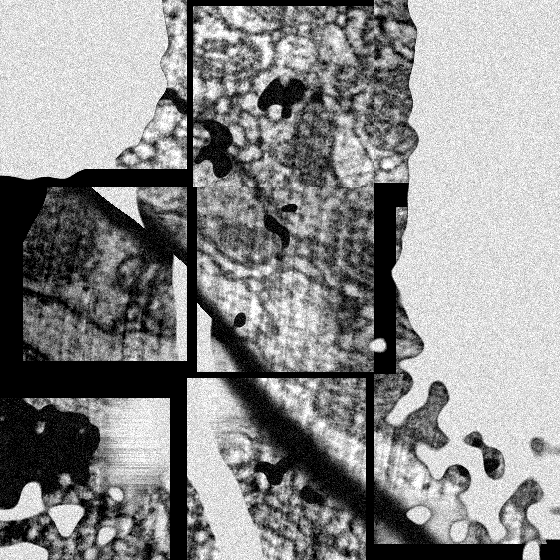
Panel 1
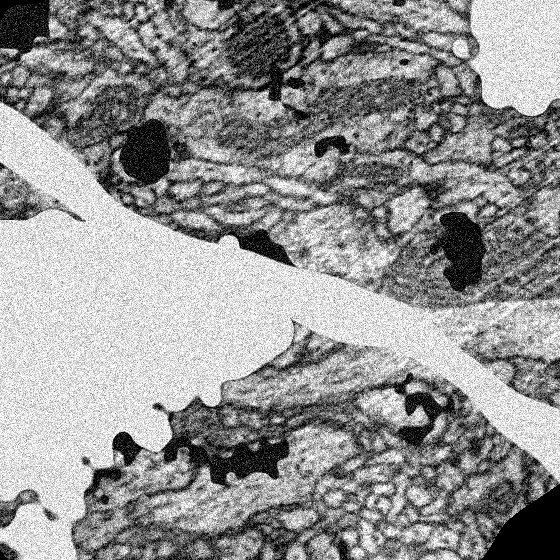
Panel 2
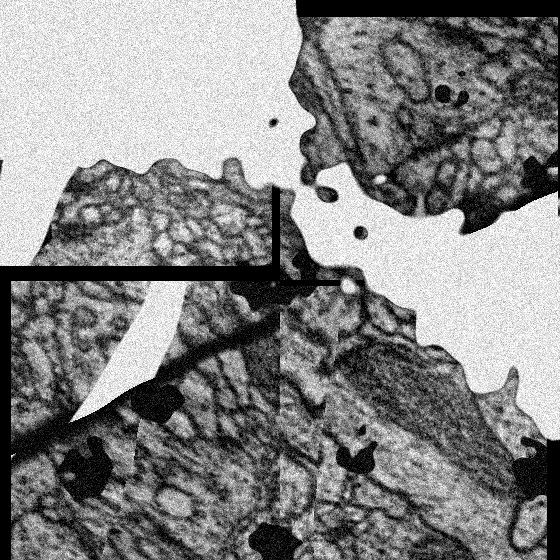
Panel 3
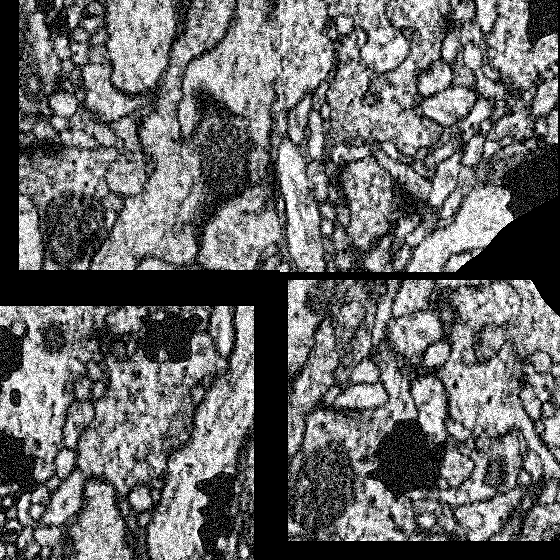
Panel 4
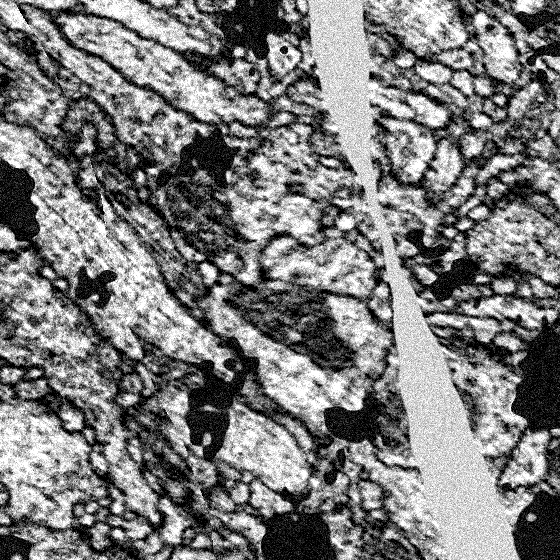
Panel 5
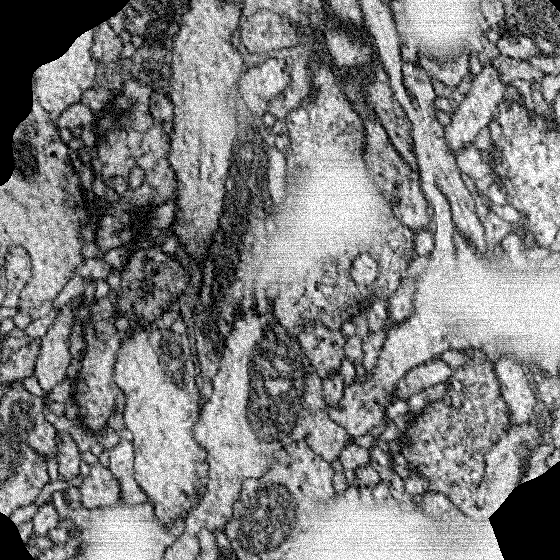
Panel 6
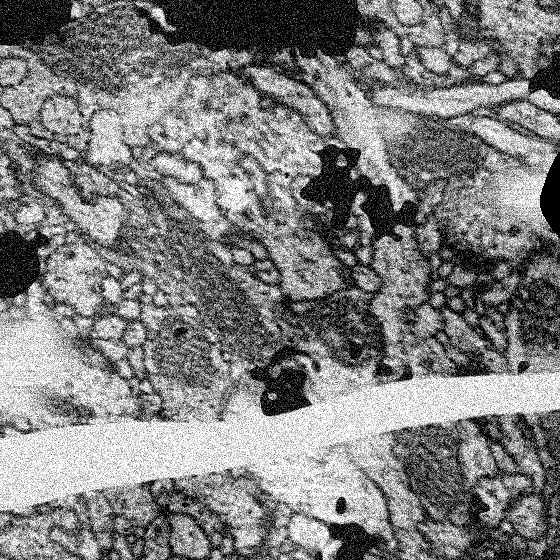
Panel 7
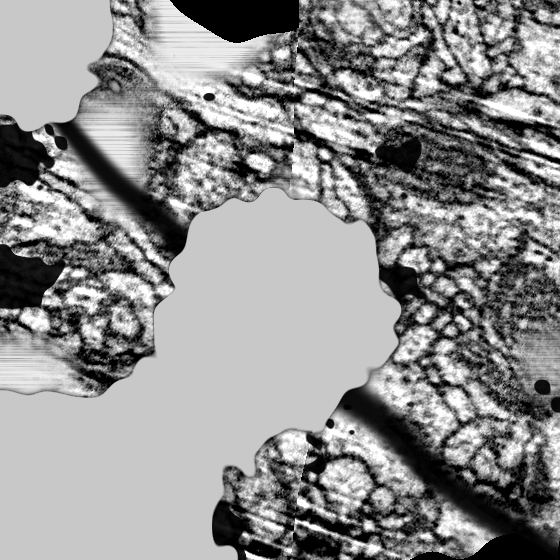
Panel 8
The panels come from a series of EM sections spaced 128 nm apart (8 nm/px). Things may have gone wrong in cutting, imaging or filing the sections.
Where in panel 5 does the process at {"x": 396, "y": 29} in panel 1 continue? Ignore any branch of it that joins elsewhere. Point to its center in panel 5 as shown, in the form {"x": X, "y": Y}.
{"x": 495, "y": 41}

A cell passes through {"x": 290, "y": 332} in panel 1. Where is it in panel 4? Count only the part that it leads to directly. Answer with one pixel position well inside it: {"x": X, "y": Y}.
{"x": 303, "y": 54}

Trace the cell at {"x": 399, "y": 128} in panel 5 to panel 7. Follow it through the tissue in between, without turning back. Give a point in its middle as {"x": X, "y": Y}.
{"x": 417, "y": 371}

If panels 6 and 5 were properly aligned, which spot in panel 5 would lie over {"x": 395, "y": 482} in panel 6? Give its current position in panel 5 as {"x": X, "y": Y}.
{"x": 503, "y": 297}

